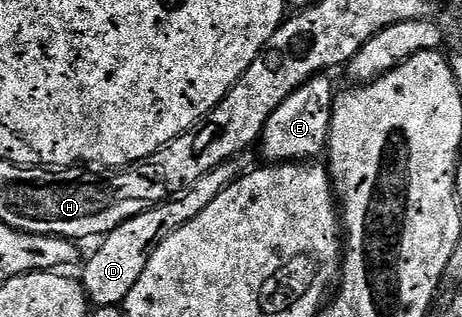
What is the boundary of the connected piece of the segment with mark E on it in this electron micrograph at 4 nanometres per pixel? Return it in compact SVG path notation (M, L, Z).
M322 74L306 81L270 115L262 136L264 155L268 158L265 160L269 164L316 161L327 152L328 138L332 136L332 107L338 94L338 87L328 78L327 74Z

